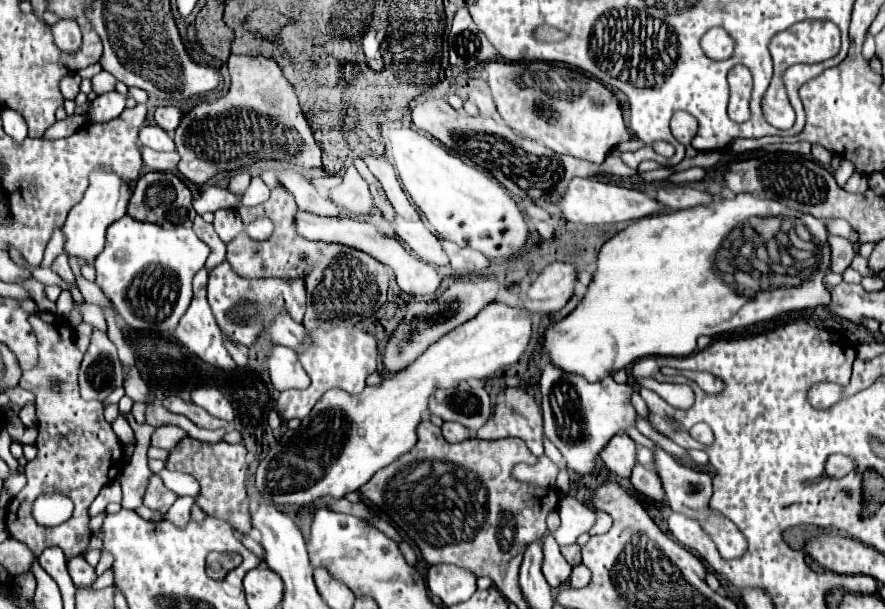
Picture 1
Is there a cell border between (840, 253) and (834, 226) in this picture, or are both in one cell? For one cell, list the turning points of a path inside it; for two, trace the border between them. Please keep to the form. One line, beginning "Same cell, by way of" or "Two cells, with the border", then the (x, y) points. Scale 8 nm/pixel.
Two cells, with the border (828, 236), (841, 236), (845, 239), (848, 239), (852, 244), (855, 245)

